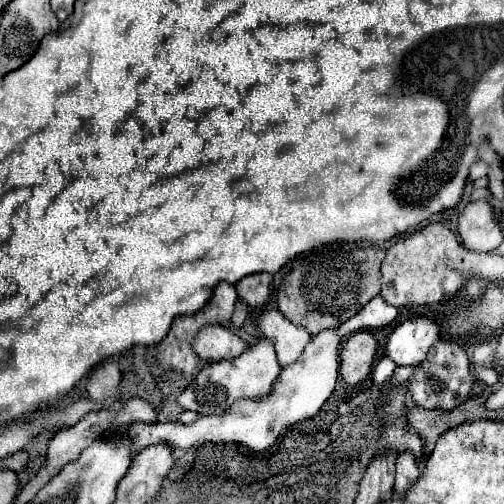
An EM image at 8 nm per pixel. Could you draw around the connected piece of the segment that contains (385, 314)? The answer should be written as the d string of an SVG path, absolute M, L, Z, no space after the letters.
M375 296L371 302L365 304L365 308L359 314L355 314L351 320L339 326L339 334L347 336L359 330L375 330L391 324L395 316L397 316L397 308L381 300L381 296Z

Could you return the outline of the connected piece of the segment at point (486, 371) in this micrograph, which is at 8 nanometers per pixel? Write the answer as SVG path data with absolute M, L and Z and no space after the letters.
M475 366L475 368L473 368L473 374L475 374L475 378L483 380L483 382L485 382L485 384L489 384L489 386L493 386L493 384L499 380L499 374L497 374L497 372L493 372L493 368Z

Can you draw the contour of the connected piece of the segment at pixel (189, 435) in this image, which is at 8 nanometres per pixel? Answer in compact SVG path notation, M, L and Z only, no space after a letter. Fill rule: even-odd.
M327 328L319 332L317 336L311 338L307 344L305 352L299 356L297 362L285 366L275 380L271 394L265 398L255 398L255 400L237 400L227 412L219 416L199 416L191 424L181 424L181 422L131 422L127 426L113 424L103 438L111 444L117 444L119 440L131 440L133 452L141 452L143 448L151 444L165 442L171 448L193 448L205 442L239 442L249 446L251 450L263 450L263 434L265 432L281 432L287 426L307 420L319 412L319 408L325 404L325 400L331 396L337 374L339 374L339 346L343 340L339 340L337 328ZM321 398L321 402L319 402Z

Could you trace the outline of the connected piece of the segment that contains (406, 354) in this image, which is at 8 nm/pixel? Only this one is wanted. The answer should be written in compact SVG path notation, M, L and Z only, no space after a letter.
M415 316L401 322L389 336L385 354L395 360L397 366L421 364L433 344L439 340L439 324L427 316Z

